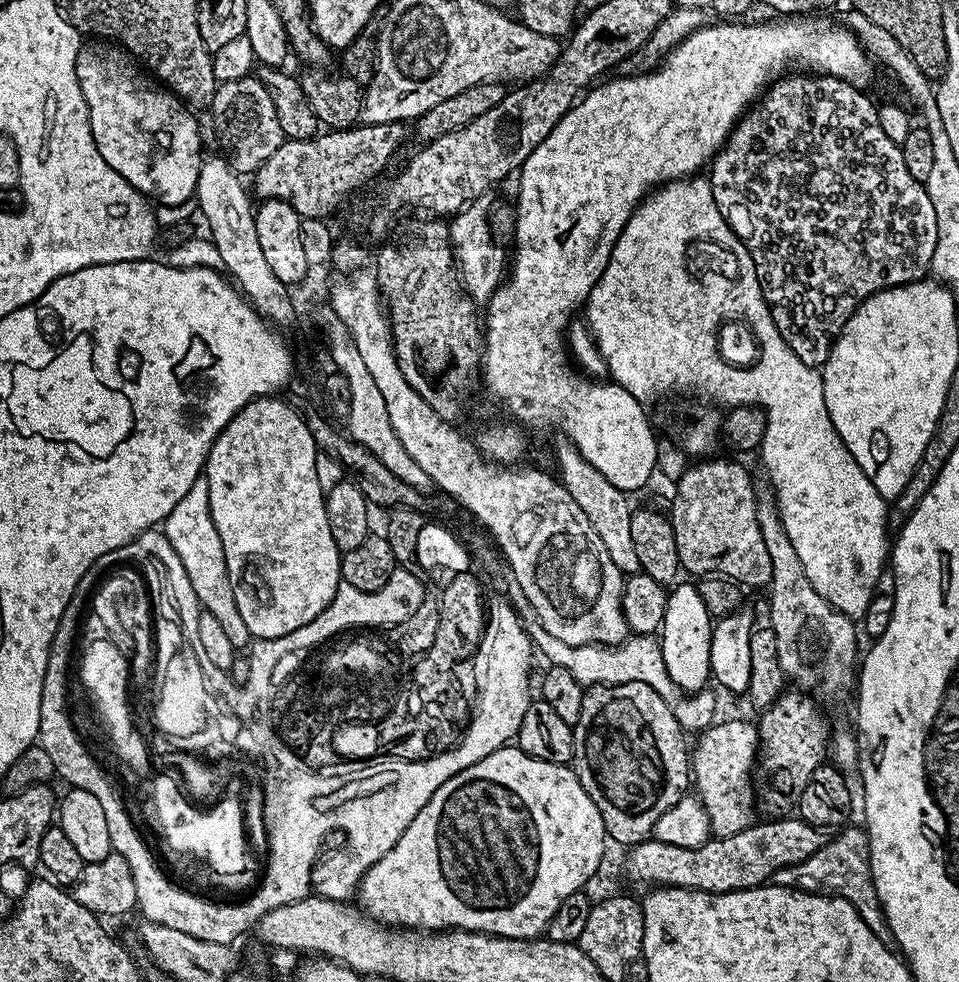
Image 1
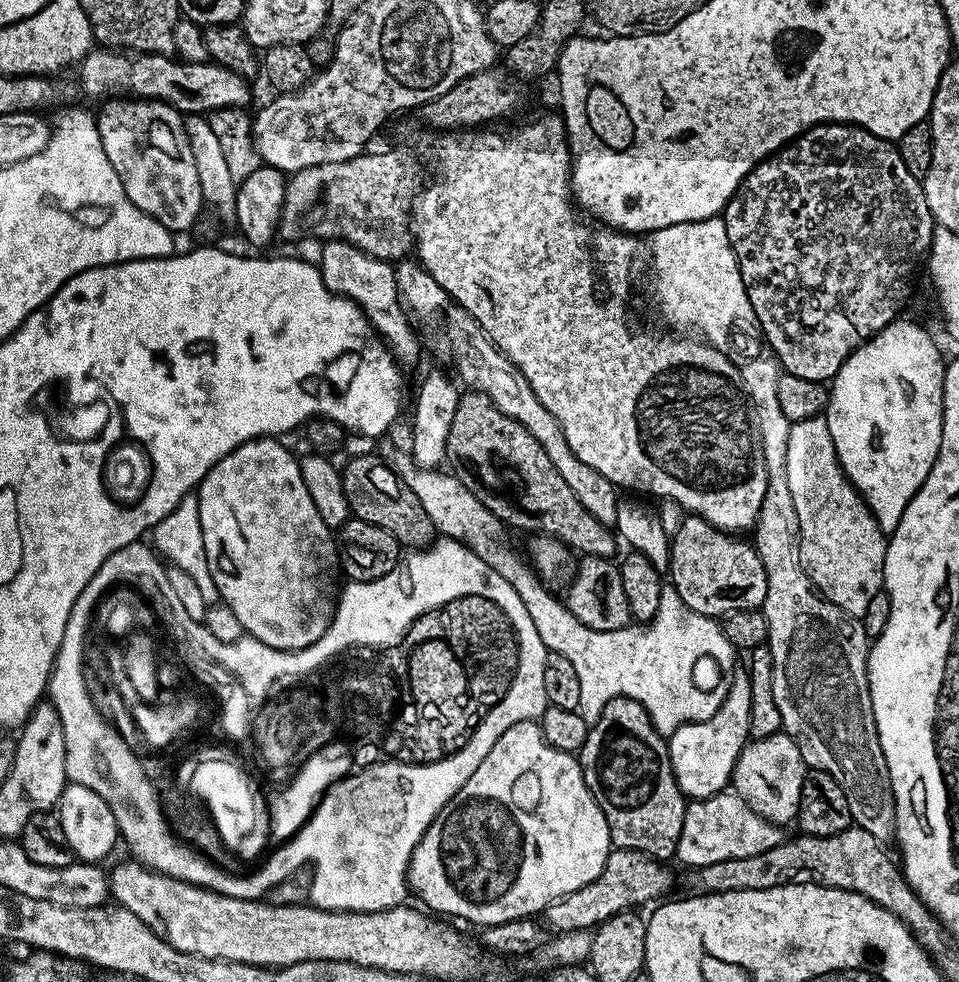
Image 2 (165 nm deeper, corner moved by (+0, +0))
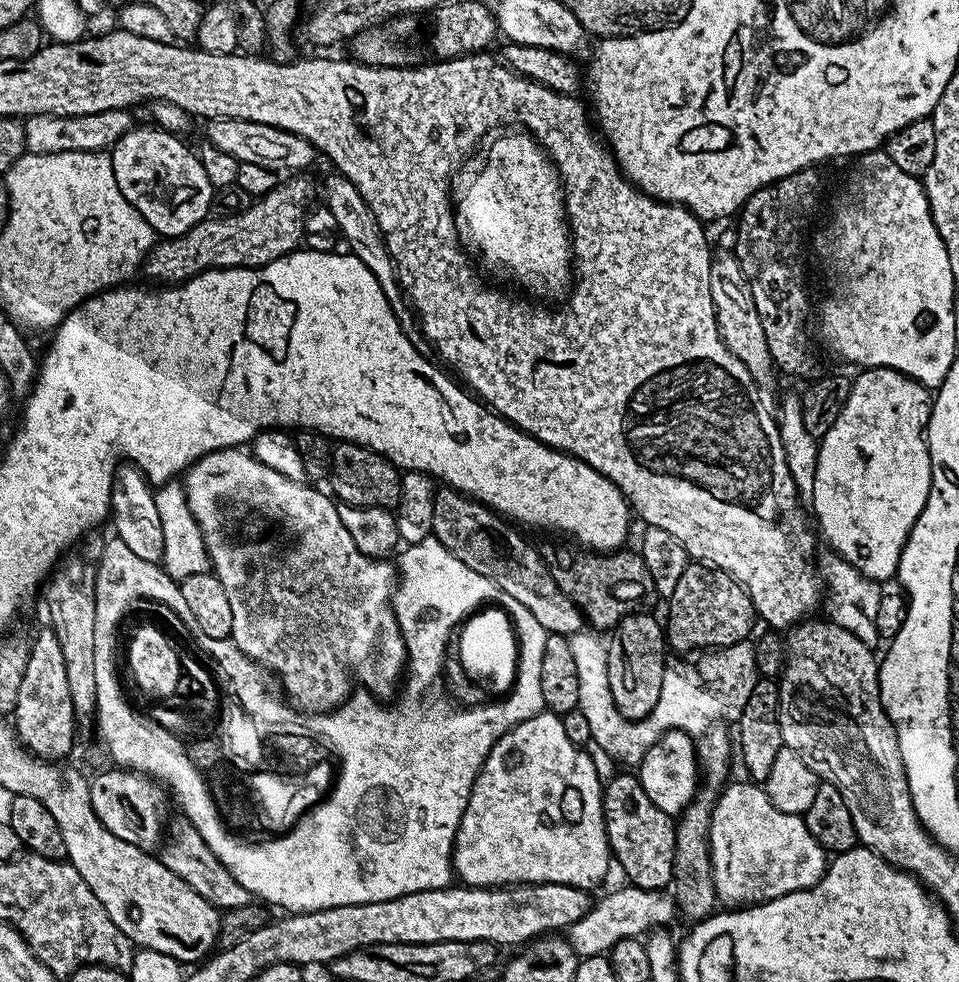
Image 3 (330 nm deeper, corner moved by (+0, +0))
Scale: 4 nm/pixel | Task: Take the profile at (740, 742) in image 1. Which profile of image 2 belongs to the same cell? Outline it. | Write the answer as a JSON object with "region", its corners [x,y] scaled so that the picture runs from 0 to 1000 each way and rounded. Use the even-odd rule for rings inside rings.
{"region":[[[814,743],[803,752],[782,753],[773,764],[763,786],[761,802],[772,814],[804,839],[826,839],[832,829],[832,817],[836,813],[836,796],[840,779],[828,752]]]}

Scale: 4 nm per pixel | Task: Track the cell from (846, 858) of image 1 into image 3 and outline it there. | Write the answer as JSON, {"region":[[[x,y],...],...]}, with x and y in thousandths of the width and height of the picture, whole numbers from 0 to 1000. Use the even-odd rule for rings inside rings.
{"region":[[[660,902],[642,904],[623,915],[617,925],[603,939],[590,947],[592,961],[602,975],[628,974],[637,969],[638,964],[649,955],[667,955],[673,951],[691,946],[701,936],[706,936],[707,926],[702,909],[689,905],[672,905]]]}

